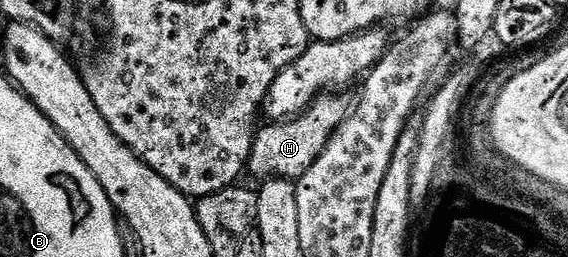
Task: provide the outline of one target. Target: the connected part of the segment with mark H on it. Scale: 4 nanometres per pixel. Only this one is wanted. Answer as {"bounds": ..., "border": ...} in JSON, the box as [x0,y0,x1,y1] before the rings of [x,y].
{"bounds":[249,91,358,179],"border":[[[350,91],[319,94],[309,104],[311,107],[306,113],[301,112],[296,118],[275,122],[278,124],[270,125],[264,129],[259,128],[250,147],[249,174],[252,173],[260,177],[259,179],[278,176],[296,179],[303,176],[326,149],[335,130],[347,118],[355,114],[358,99],[346,92]]]}

